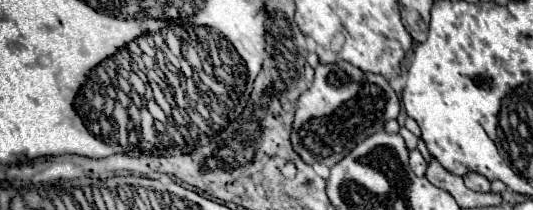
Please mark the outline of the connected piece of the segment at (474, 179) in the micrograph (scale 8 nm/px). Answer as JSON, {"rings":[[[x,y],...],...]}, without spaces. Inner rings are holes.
{"rings":[[[471,171],[471,173],[467,173],[463,179],[465,179],[465,185],[467,185],[469,189],[473,189],[473,191],[483,191],[483,193],[487,193],[487,191],[491,189],[489,179],[487,179],[487,177],[483,177],[481,173]]]}

